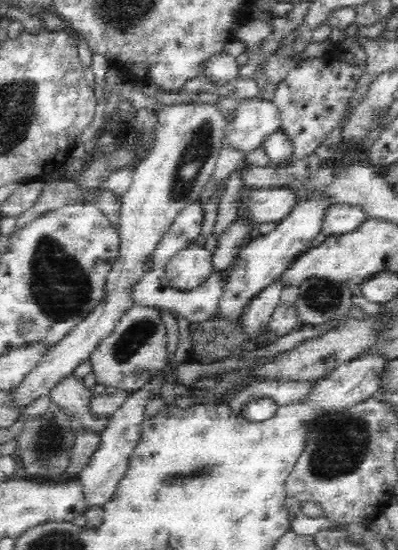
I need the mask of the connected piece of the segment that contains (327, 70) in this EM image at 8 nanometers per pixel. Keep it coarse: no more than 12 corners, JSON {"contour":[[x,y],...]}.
{"contour":[[308,57],[275,84],[291,143],[313,154],[343,115],[361,67]]}

